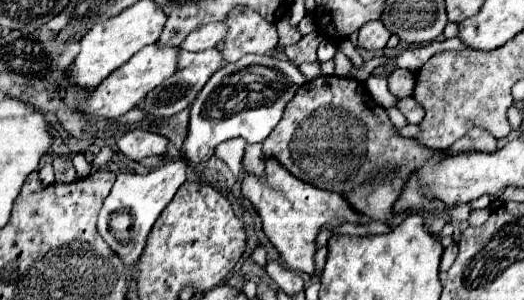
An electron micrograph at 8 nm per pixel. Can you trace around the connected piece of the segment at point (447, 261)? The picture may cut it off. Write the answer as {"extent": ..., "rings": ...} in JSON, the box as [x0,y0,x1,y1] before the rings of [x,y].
{"extent":[441,243,457,271],"rings":[[[455,243],[449,245],[449,247],[445,247],[443,257],[441,257],[441,271],[447,271],[447,269],[453,265],[455,255],[457,255],[457,245],[455,245]]]}

